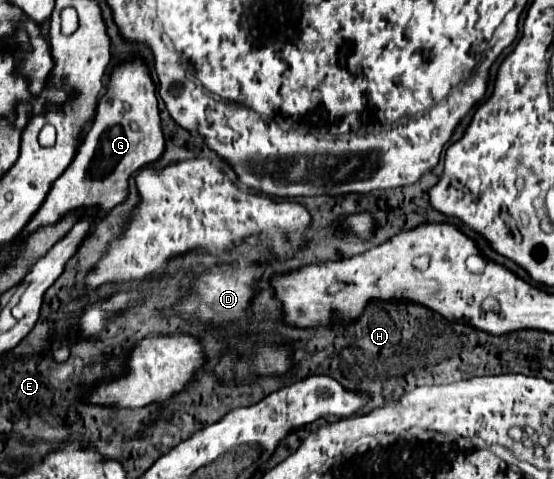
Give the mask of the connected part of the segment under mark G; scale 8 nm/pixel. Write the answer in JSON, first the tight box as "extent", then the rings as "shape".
{"extent":[20,57,164,233],"shape":[[[130,57],[120,63],[110,73],[110,81],[106,93],[98,99],[96,117],[84,137],[82,147],[76,151],[74,161],[68,169],[54,181],[52,189],[48,191],[46,201],[30,219],[30,223],[20,233],[34,231],[40,225],[52,225],[62,215],[78,207],[100,207],[100,215],[96,221],[106,215],[114,205],[126,199],[128,177],[142,165],[156,161],[164,151],[164,135],[158,117],[158,103],[156,103],[156,87],[150,77],[148,65],[142,57]]]}

